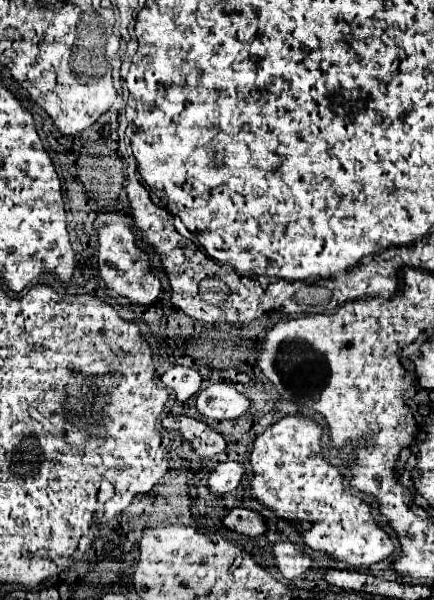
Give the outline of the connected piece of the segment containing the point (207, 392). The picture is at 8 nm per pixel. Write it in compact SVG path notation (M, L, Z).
M215 382L199 390L195 406L205 418L233 420L249 410L249 400L235 388L233 382Z

